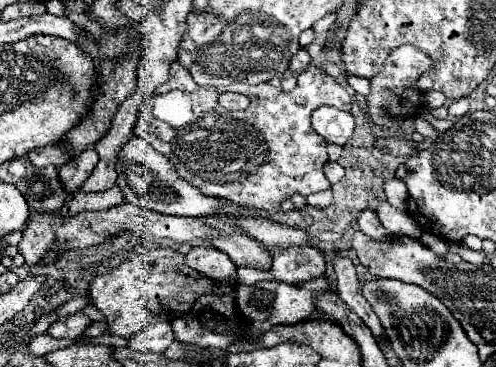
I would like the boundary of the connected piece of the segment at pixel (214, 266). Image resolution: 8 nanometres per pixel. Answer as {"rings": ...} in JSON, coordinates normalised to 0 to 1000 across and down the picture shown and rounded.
{"rings":[[[389,670],[373,692],[373,719],[389,725],[401,747],[438,763],[474,763],[478,752],[478,725],[466,714],[466,703],[454,687],[438,676]]]}

